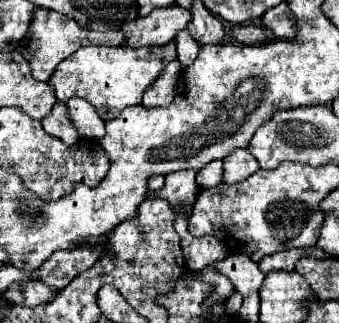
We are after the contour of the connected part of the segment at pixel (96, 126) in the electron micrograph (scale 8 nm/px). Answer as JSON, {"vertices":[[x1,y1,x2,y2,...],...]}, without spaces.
{"vertices":[[69,99,67,107,69,107,69,115,73,119,73,125,79,131,79,137,83,137,83,139,101,139,105,135,105,123,93,111,91,103,87,103,83,99]]}

